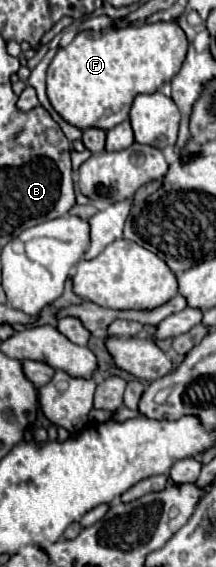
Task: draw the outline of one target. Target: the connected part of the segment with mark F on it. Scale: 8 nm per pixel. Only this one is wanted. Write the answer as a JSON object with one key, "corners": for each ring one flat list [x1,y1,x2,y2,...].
{"corners":[[157,22,157,24,141,24,139,28,119,28,119,30,99,30,99,32,79,32,75,40,59,48,53,62,47,70,47,96,55,112,71,126,79,130,101,128,109,130,123,120,129,118,131,102,137,94,153,94,165,82,179,72,183,64,183,56,187,54,187,36,179,28,177,22]]}

